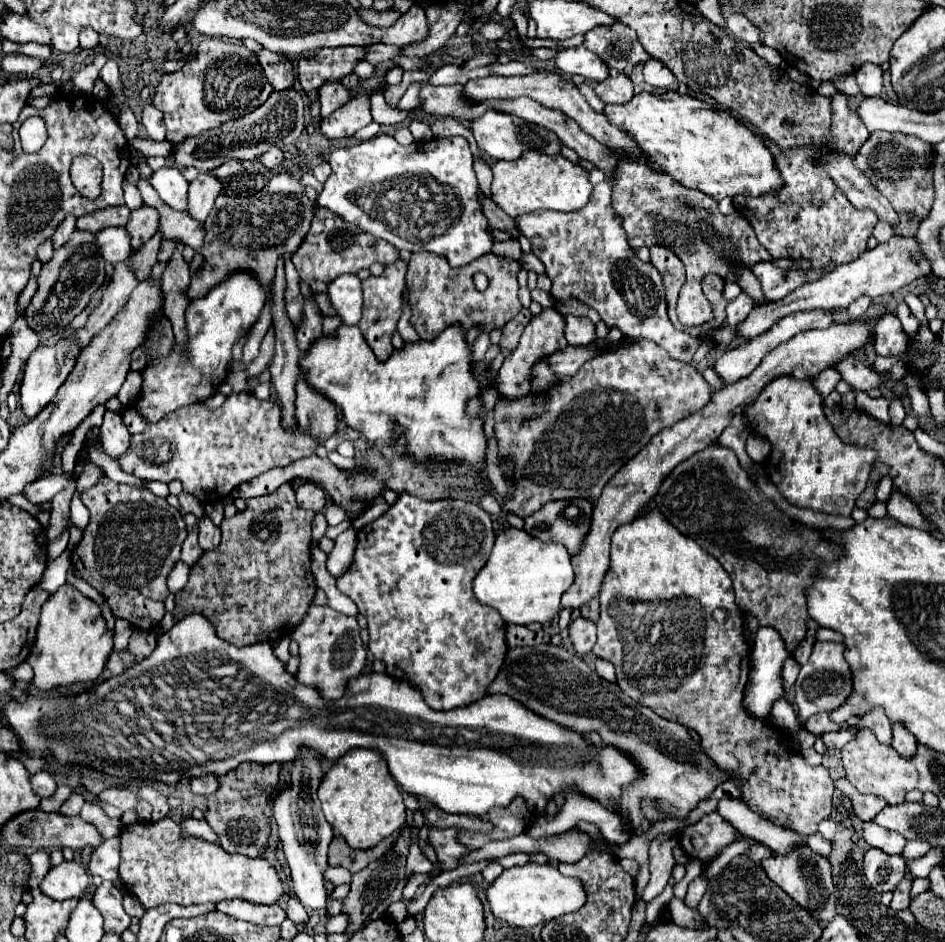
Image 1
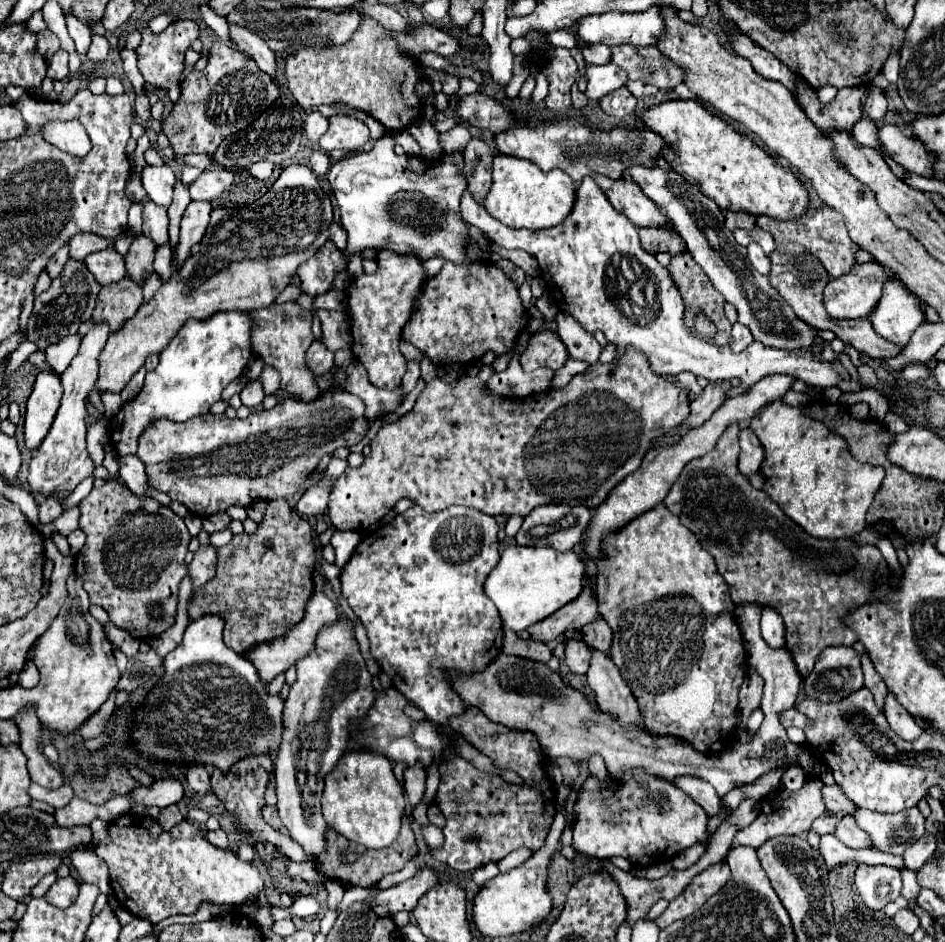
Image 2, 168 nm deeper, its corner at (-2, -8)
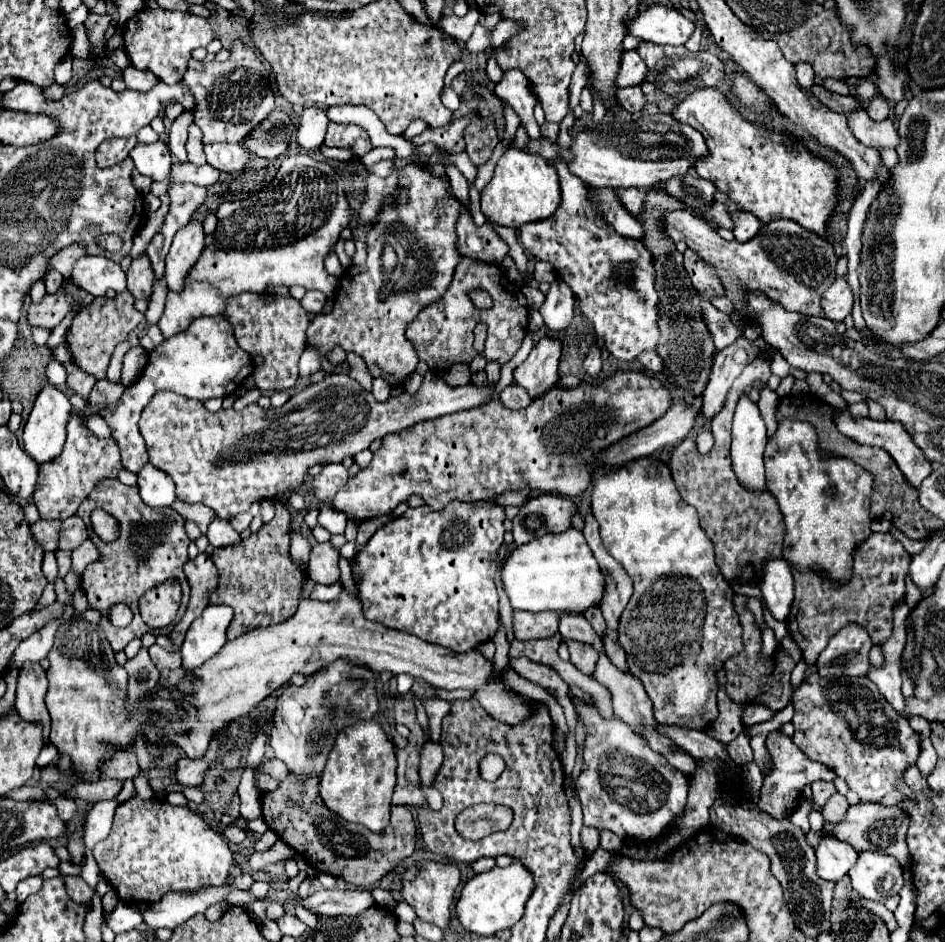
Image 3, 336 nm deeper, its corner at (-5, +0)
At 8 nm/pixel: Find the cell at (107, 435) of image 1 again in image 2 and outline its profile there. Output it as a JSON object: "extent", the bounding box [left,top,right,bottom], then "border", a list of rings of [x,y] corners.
{"extent":[120,455,170,505],"border":[[[128,455],[128,459],[120,459],[120,479],[136,497],[148,497],[148,499],[154,499],[162,505],[170,505],[168,495],[154,489],[148,483],[146,467],[136,455]]]}

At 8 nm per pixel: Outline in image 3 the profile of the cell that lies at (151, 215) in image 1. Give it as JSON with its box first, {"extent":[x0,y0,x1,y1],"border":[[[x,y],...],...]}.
{"extent":[127,253,155,299],"border":[[[143,253],[131,261],[131,267],[127,271],[127,289],[137,299],[149,297],[153,291],[153,281],[155,281],[155,273],[151,271],[151,261]]]}

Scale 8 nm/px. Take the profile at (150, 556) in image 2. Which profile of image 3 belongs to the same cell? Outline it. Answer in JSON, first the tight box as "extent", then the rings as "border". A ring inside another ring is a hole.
{"extent":[77,479,191,651],"border":[[[105,479],[103,483],[99,483],[99,487],[95,487],[95,491],[91,491],[91,495],[79,505],[77,515],[89,525],[89,517],[91,517],[93,509],[103,509],[107,513],[115,513],[115,519],[119,523],[119,537],[111,543],[105,543],[97,537],[97,533],[93,529],[89,529],[89,537],[95,543],[95,547],[99,549],[101,557],[87,565],[87,569],[81,577],[81,587],[87,593],[89,605],[103,613],[101,629],[103,629],[107,641],[111,643],[113,651],[121,651],[131,639],[153,631],[151,627],[147,627],[143,623],[143,619],[139,615],[139,607],[137,607],[139,597],[147,589],[161,585],[163,581],[167,581],[171,577],[179,579],[181,587],[183,587],[181,611],[185,609],[185,605],[189,601],[189,583],[183,573],[183,565],[189,561],[187,547],[189,547],[191,539],[185,533],[185,519],[177,511],[173,511],[171,507],[163,507],[163,509],[147,507],[139,497],[137,487],[127,487],[127,485],[119,483],[117,479]],[[117,603],[127,603],[133,611],[133,621],[123,629],[115,627],[109,621],[109,617],[105,617],[105,611],[109,611]]]}

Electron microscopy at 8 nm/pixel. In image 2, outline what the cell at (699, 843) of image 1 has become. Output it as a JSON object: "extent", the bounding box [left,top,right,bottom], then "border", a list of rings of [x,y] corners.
{"extent":[574,767,708,865],"border":[[[642,767],[626,769],[620,779],[606,777],[600,781],[590,775],[578,791],[574,809],[574,849],[598,859],[620,855],[632,865],[652,865],[674,857],[698,841],[708,841],[704,809],[674,783],[654,777]]]}

